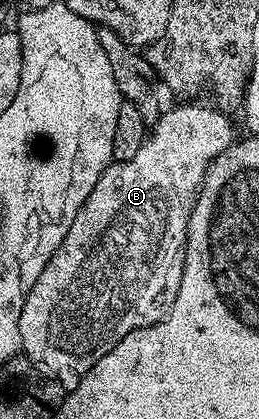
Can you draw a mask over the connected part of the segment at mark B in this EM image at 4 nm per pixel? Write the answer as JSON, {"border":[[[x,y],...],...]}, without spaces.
{"border":[[[176,105],[173,109],[165,108],[161,112],[156,124],[151,126],[150,132],[145,136],[142,148],[131,159],[113,161],[106,167],[106,171],[102,171],[98,183],[94,183],[94,191],[90,191],[86,203],[82,203],[78,215],[74,215],[74,223],[70,223],[70,231],[66,231],[66,239],[62,239],[58,251],[54,251],[54,255],[46,263],[42,275],[38,275],[38,283],[34,283],[34,287],[30,287],[30,295],[26,295],[26,303],[22,307],[22,315],[20,316],[20,348],[23,356],[31,359],[43,373],[54,378],[64,390],[76,389],[78,383],[82,383],[86,371],[90,371],[90,367],[94,367],[94,363],[98,363],[98,359],[102,359],[102,355],[106,355],[106,351],[110,351],[122,338],[130,335],[130,331],[150,327],[168,316],[170,307],[178,295],[178,287],[182,283],[188,224],[196,196],[199,195],[204,182],[208,164],[233,144],[232,121],[226,114],[219,113],[218,110],[211,109],[208,105]]]}

